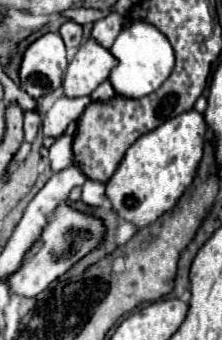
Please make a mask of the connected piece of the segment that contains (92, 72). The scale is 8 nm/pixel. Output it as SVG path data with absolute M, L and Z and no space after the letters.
M93 38L79 46L75 58L69 62L63 76L63 92L67 98L89 96L103 80L107 80L117 60L109 50L99 46Z

